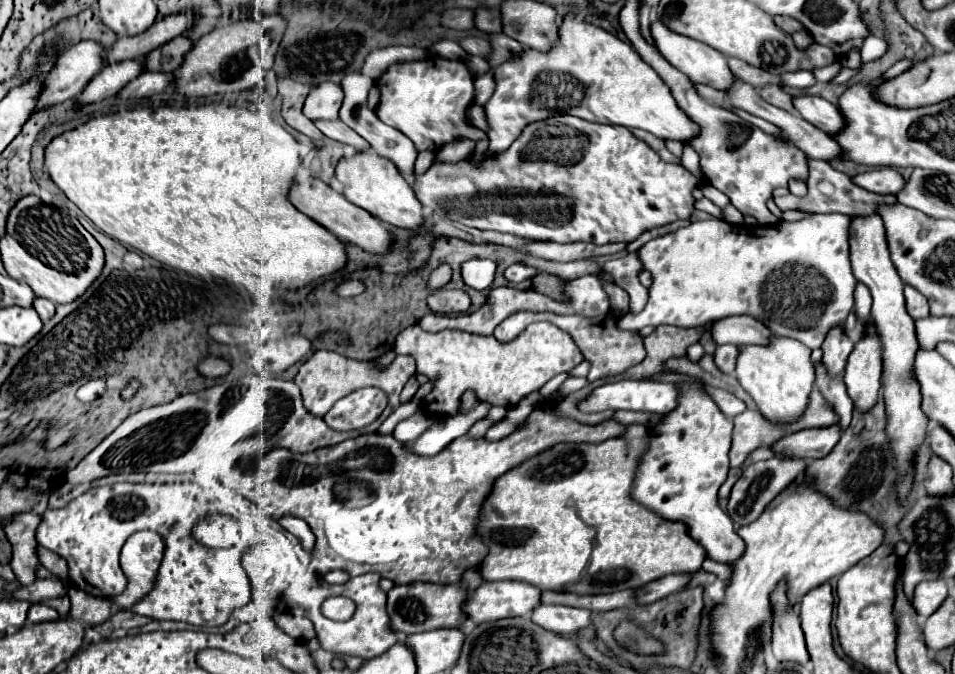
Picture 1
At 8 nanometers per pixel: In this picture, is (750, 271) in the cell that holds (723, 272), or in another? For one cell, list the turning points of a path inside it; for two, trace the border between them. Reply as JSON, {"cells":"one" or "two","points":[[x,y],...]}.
{"cells":"one","points":[[736,272]]}

